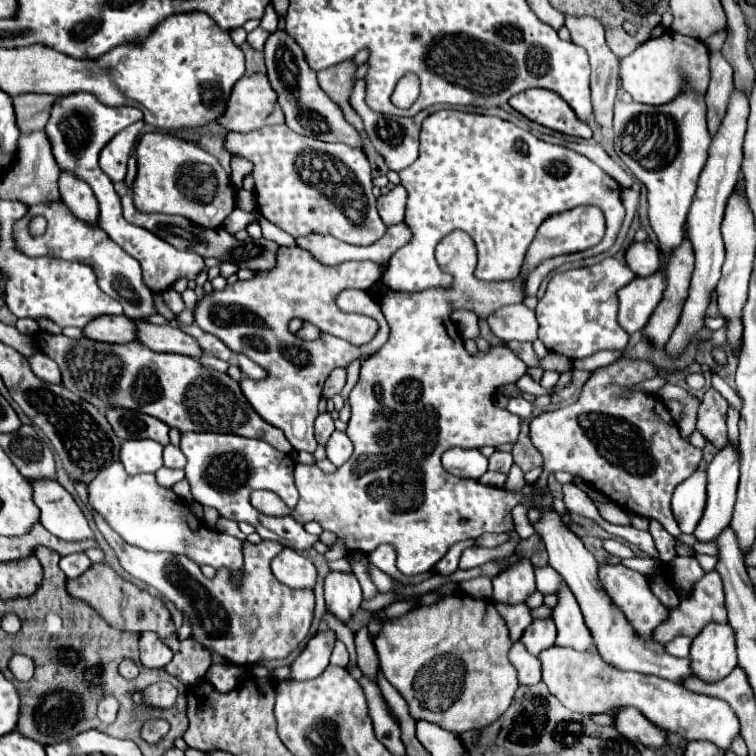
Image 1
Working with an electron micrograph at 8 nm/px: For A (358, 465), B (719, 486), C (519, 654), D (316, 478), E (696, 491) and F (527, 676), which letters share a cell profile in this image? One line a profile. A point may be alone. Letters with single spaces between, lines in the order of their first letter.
A D
B
C F
E

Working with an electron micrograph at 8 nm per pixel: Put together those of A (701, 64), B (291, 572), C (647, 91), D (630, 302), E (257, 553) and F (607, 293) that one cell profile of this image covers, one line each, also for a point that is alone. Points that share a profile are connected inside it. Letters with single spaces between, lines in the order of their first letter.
A C
B
D
E
F

